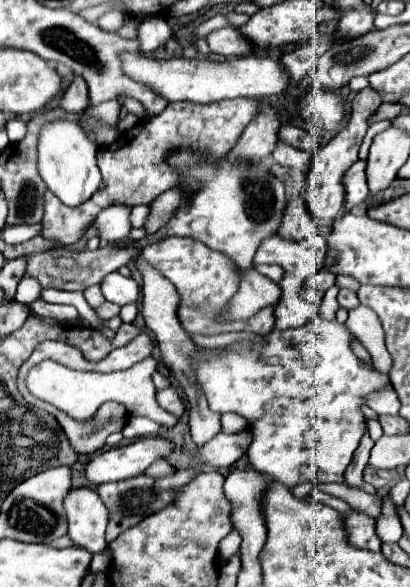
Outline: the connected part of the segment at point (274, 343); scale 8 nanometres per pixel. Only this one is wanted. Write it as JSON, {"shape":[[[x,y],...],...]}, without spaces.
{"shape":[[[313,317],[307,325],[303,327],[297,327],[297,329],[289,329],[289,331],[271,331],[269,335],[263,337],[263,343],[261,345],[253,345],[253,343],[235,343],[231,347],[225,347],[223,351],[215,353],[211,359],[207,359],[205,363],[197,363],[195,371],[197,371],[197,379],[203,387],[203,393],[209,401],[209,407],[213,411],[219,411],[219,413],[239,413],[243,415],[247,421],[249,421],[249,429],[253,433],[253,443],[247,451],[247,457],[249,457],[249,463],[253,469],[281,481],[281,483],[287,483],[287,487],[293,487],[301,481],[309,481],[309,479],[315,479],[315,483],[345,483],[345,469],[347,465],[351,463],[351,457],[353,457],[353,451],[357,449],[359,445],[359,439],[361,435],[365,433],[367,425],[365,425],[365,417],[361,415],[359,407],[363,405],[363,395],[365,393],[371,393],[371,391],[377,391],[377,389],[383,389],[389,385],[389,377],[387,375],[379,375],[373,367],[365,367],[355,355],[353,351],[349,349],[349,341],[351,341],[351,333],[345,329],[345,325],[337,323],[337,321],[323,321],[319,317]]]}

